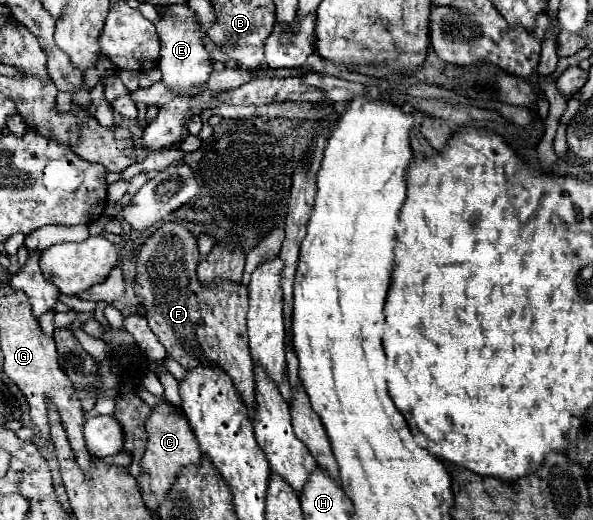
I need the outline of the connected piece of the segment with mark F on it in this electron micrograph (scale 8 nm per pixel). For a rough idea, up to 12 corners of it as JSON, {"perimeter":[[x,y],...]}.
{"perimeter":[[161,224],[133,290],[183,368],[219,366],[253,414],[247,288],[197,278],[197,238]]}

